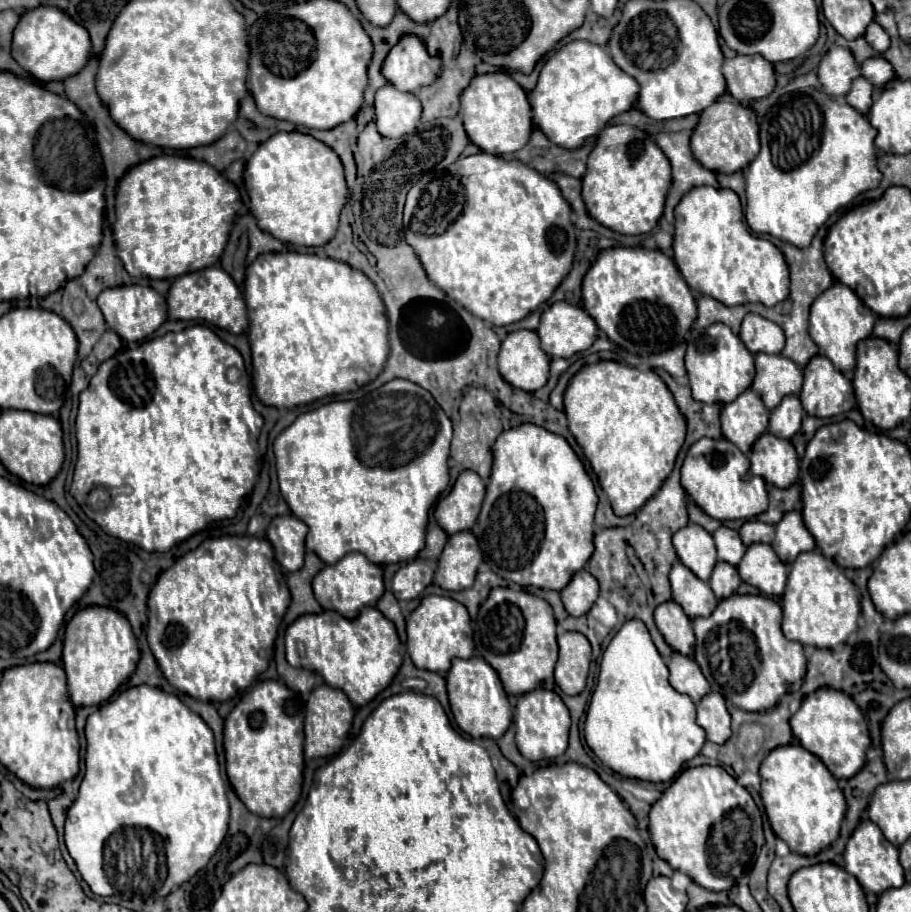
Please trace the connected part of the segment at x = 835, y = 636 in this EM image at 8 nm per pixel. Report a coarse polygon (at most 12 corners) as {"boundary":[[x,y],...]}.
{"boundary":[[819,550],[799,554],[783,634],[835,648],[857,630],[859,592]]}

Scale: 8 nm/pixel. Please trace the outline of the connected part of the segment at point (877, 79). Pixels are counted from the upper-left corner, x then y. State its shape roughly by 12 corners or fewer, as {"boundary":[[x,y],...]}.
{"boundary":[[883,56],[861,64],[861,76],[883,88],[895,70]]}

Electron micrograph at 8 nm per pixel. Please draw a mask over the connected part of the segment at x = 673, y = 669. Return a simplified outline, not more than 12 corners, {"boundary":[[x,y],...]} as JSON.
{"boundary":[[679,652],[669,660],[669,684],[695,704],[709,692],[697,662]]}

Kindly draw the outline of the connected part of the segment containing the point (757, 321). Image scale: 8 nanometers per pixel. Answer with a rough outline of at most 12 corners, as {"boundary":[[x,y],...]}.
{"boundary":[[747,314],[739,338],[753,354],[779,354],[783,330],[759,314]]}

